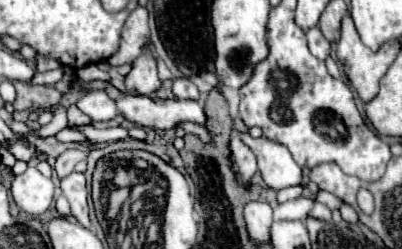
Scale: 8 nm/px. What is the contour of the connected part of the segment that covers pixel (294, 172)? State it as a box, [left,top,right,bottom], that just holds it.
[240,133,302,191]

